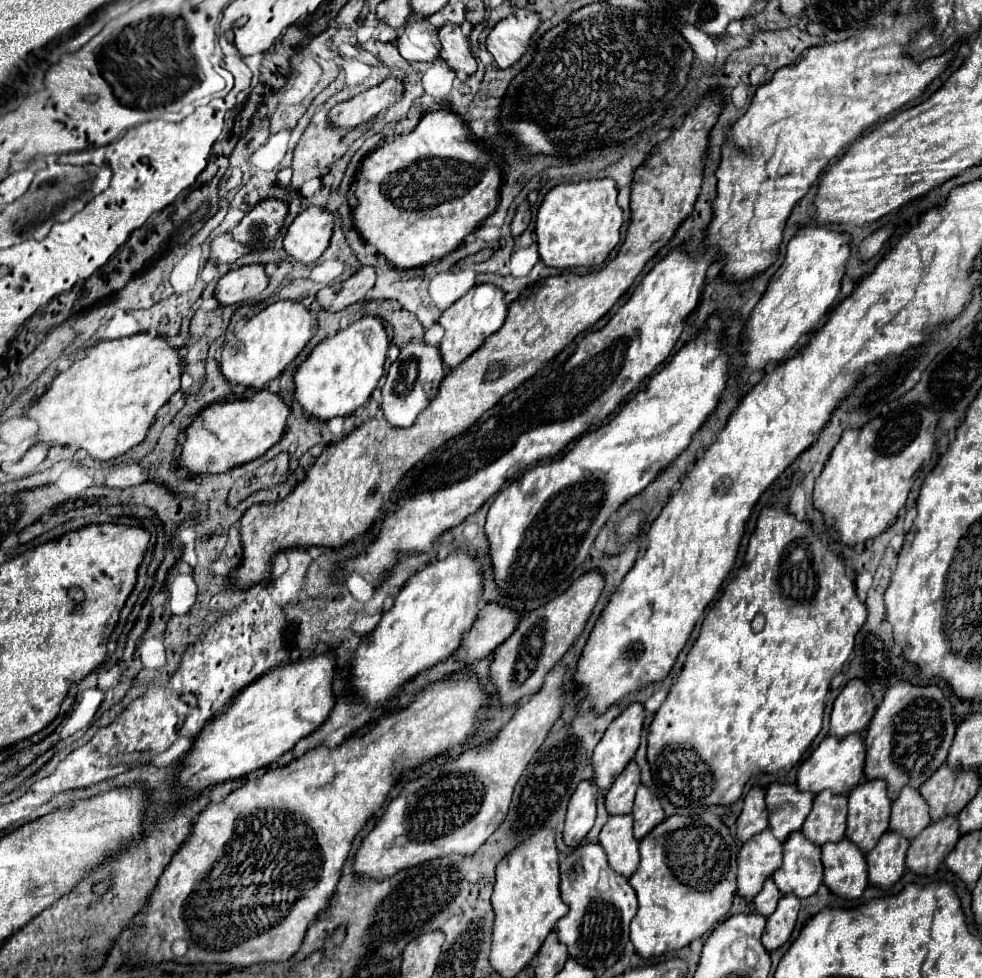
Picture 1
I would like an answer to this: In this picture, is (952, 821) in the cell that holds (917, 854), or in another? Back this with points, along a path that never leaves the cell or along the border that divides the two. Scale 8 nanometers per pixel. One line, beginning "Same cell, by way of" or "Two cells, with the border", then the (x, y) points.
Same cell, by way of (933, 836)

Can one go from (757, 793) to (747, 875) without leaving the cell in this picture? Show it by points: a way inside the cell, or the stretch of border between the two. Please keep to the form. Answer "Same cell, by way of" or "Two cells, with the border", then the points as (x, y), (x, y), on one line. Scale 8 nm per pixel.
Two cells, with the border (744, 843), (746, 843), (750, 838), (752, 838), (752, 836), (759, 834), (760, 832), (762, 832), (762, 830), (765, 830), (769, 827)

